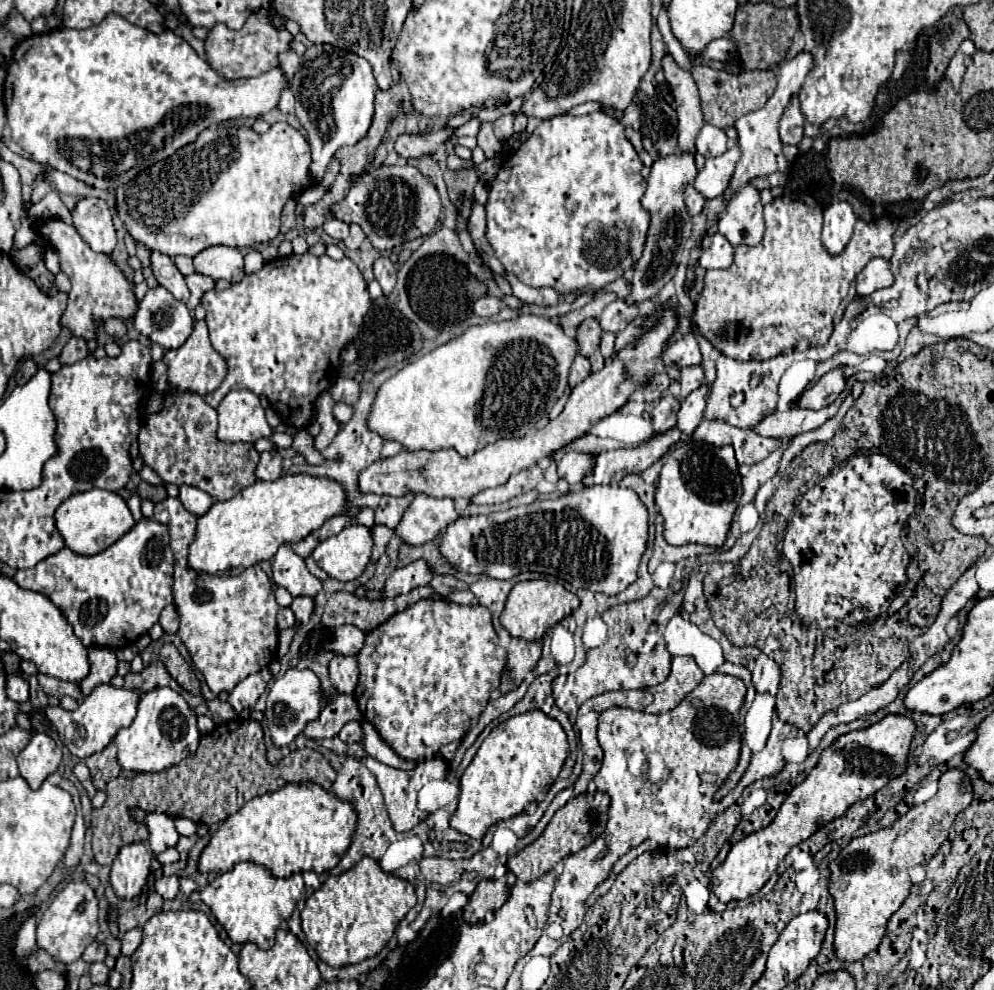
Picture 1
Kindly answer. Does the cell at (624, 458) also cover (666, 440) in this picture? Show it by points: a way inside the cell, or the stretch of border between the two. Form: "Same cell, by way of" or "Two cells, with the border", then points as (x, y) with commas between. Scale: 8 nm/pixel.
Same cell, by way of (645, 451)

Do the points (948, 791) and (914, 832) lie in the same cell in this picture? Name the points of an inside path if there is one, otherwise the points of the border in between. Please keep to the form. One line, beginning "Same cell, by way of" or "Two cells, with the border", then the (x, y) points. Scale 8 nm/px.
Same cell, by way of (930, 809)

